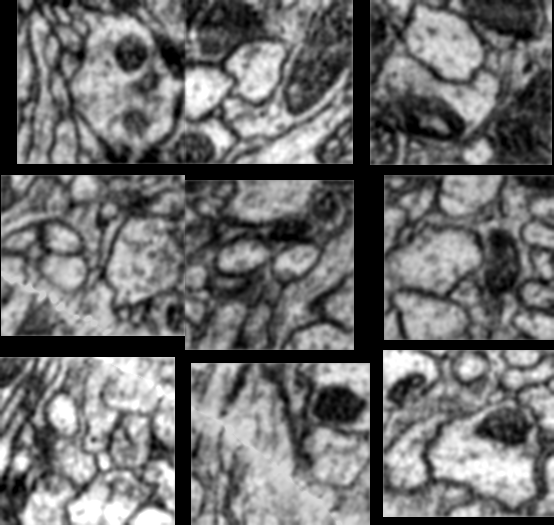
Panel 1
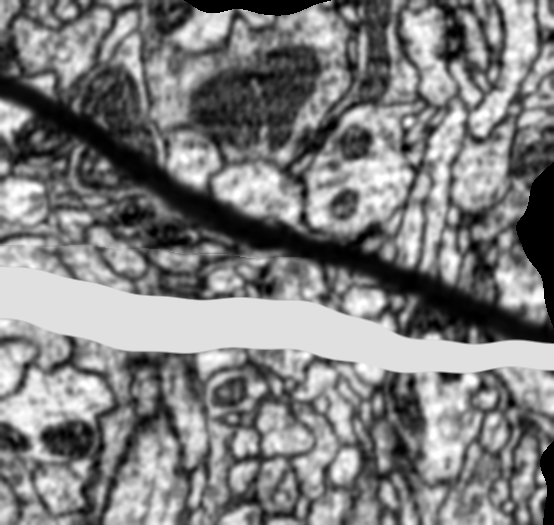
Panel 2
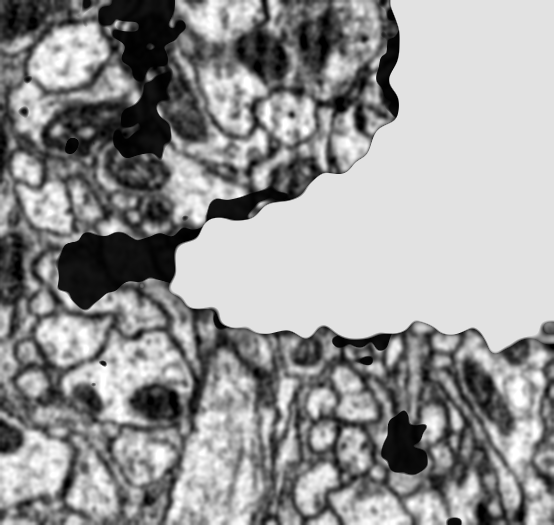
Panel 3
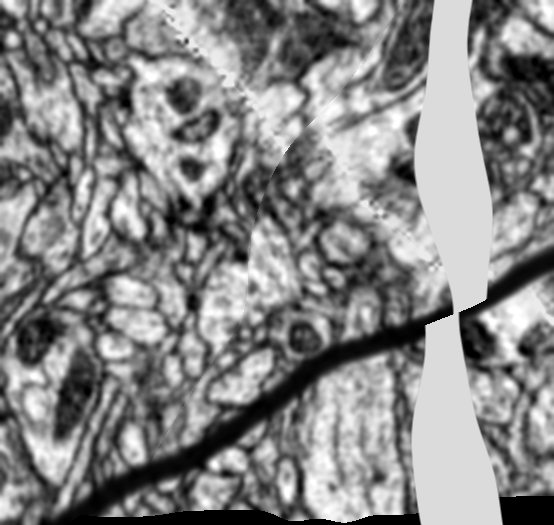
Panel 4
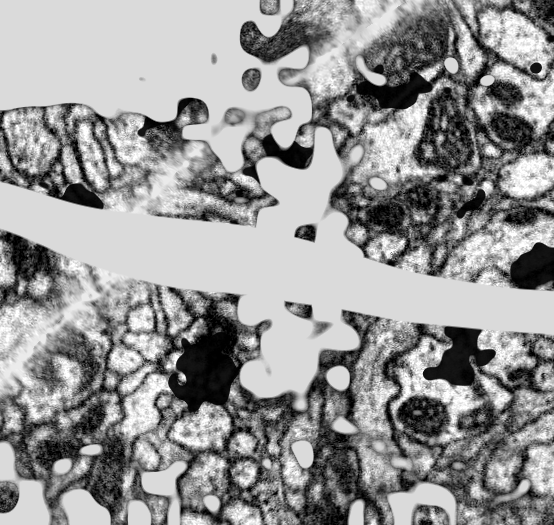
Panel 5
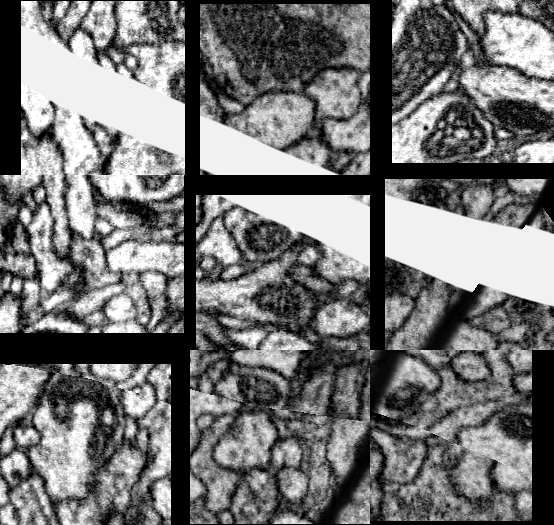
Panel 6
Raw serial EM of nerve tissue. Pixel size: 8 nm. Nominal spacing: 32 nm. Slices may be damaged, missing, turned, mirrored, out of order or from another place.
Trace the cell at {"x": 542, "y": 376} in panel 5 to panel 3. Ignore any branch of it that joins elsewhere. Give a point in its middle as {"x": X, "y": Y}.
{"x": 35, "y": 385}

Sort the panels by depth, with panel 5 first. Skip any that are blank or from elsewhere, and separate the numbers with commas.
5, 6, 2, 1, 4, 3

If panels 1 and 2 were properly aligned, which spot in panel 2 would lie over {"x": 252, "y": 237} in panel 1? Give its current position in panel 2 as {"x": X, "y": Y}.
{"x": 208, "y": 243}

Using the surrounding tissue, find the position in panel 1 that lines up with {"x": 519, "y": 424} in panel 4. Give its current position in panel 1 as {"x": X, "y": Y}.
{"x": 361, "y": 488}

